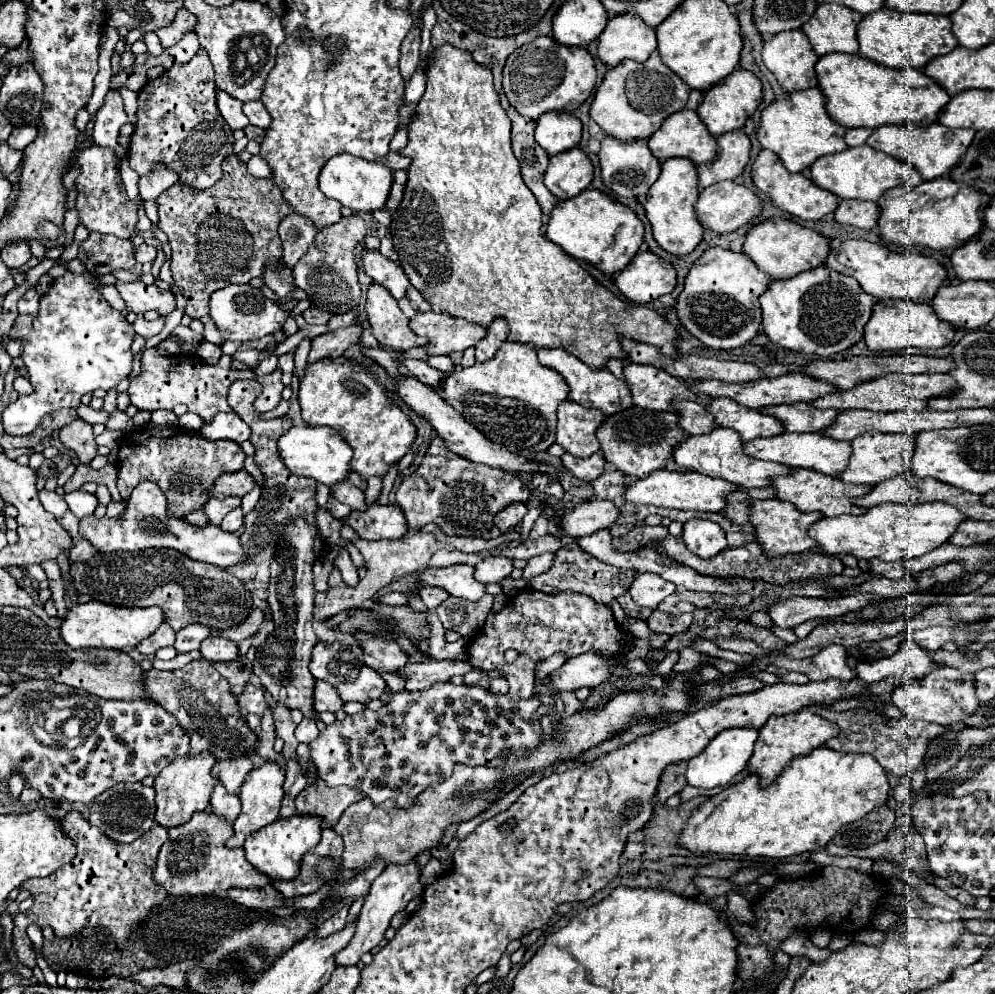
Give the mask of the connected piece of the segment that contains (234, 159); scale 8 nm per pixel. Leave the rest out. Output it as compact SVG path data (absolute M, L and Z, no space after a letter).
M231 154L231 156L223 162L223 178L221 178L213 188L207 188L207 190L193 190L193 188L189 188L189 186L173 184L169 190L165 190L165 192L157 198L157 210L159 210L159 228L167 234L169 246L171 246L171 274L173 274L173 280L175 280L175 284L181 288L183 296L187 298L185 314L191 316L191 318L199 318L199 320L205 324L203 338L205 338L207 342L213 342L213 344L221 346L221 344L223 344L221 334L217 332L217 328L215 328L215 324L213 324L213 320L211 320L211 316L209 316L209 306L207 306L211 292L215 292L215 290L219 290L219 288L225 288L227 284L247 284L251 278L261 276L263 264L265 264L269 258L279 258L279 256L281 256L281 238L279 238L279 234L277 234L277 228L279 228L281 220L283 220L287 214L291 214L293 210L291 210L289 204L283 200L281 190L273 184L273 180L269 180L269 178L255 178L255 176L247 170L247 164L239 160L237 154Z

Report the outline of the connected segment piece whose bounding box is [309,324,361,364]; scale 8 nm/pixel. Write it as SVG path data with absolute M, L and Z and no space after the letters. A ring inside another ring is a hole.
M349 326L341 330L331 330L327 334L321 334L311 340L311 352L309 352L309 364L319 362L321 358L339 358L343 350L347 350L349 344L359 342L361 326Z

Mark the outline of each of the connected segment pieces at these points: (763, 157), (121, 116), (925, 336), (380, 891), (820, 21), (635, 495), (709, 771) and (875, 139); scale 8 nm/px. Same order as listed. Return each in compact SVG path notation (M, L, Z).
M761 150L757 160L751 166L751 176L755 186L767 196L771 198L771 202L781 208L783 212L797 216L801 220L819 220L825 214L831 214L833 208L837 208L839 198L827 190L821 190L811 178L807 178L805 174L791 174L783 162L771 152L771 150Z
M107 92L105 104L97 112L97 122L93 128L93 140L95 140L95 144L107 146L115 152L117 166L121 166L121 162L125 160L125 154L127 154L127 150L117 142L119 130L127 122L129 122L129 118L127 118L127 112L123 108L121 96L117 92Z
M879 300L873 306L869 324L865 326L865 342L871 352L895 352L903 348L941 348L953 340L953 326L937 318L929 304L905 302L905 300Z
M411 860L409 864L389 864L377 878L375 882L371 884L371 890L369 894L365 896L365 904L361 908L361 914L357 918L357 930L355 930L355 936L353 940L349 942L347 948L343 948L339 954L337 954L337 964L341 966L351 966L351 964L357 964L361 960L361 956L373 948L379 946L379 942L383 940L383 934L385 930L391 926L391 918L393 914L405 910L405 906L409 904L409 900L413 896L419 896L423 892L421 888L421 866L417 860Z
M819 4L807 24L803 24L803 32L807 34L817 56L829 52L845 52L857 54L857 24L861 16L855 10L849 10L841 4Z
M655 470L647 478L641 478L629 484L623 492L623 500L631 504L651 504L663 508L677 508L677 510L697 510L697 512L721 512L725 506L725 496L735 490L735 484L709 478L697 472L669 472L669 470Z
M733 728L733 730L723 730L721 734L717 734L717 738L713 738L709 742L709 746L695 758L691 758L687 764L687 784L701 788L701 790L711 790L711 788L725 788L729 786L729 782L741 772L745 770L751 754L753 754L753 744L757 740L757 730L749 730L749 728Z
M933 122L929 126L889 124L889 126L875 128L873 134L869 136L867 144L873 146L875 150L881 150L881 152L893 156L893 158L899 158L899 160L913 164L919 170L919 174L923 176L923 180L933 180L933 178L947 174L961 160L961 156L969 148L973 136L975 136L975 130L971 130L971 128L953 130L953 128L945 128L939 122Z

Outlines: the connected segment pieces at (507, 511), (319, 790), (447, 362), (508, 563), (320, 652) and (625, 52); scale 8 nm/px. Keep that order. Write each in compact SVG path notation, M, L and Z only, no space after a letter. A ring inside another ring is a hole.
M509 504L509 508L503 508L501 512L497 512L497 520L493 522L501 532L507 532L523 520L525 512L527 512L525 504Z
M315 780L309 784L295 800L299 814L313 814L323 820L323 828L331 828L337 824L345 808L353 802L359 802L365 794L361 790L353 790L349 786L329 788L323 780Z
M429 356L427 362L429 362L433 368L441 370L441 372L451 372L451 370L455 368L455 364L453 364L453 360L451 360L449 356Z
M489 556L475 566L475 578L479 582L501 582L513 572L513 560L505 556Z
M319 642L313 648L313 658L311 658L309 670L311 670L311 674L317 680L325 680L325 682L337 686L341 682L355 680L357 678L357 672L363 668L363 664L365 662L363 662L361 646L345 646L345 644L339 644L339 642Z
M619 14L609 18L607 28L599 36L597 56L607 66L615 66L627 58L645 62L655 48L657 40L653 28L649 28L639 16Z

